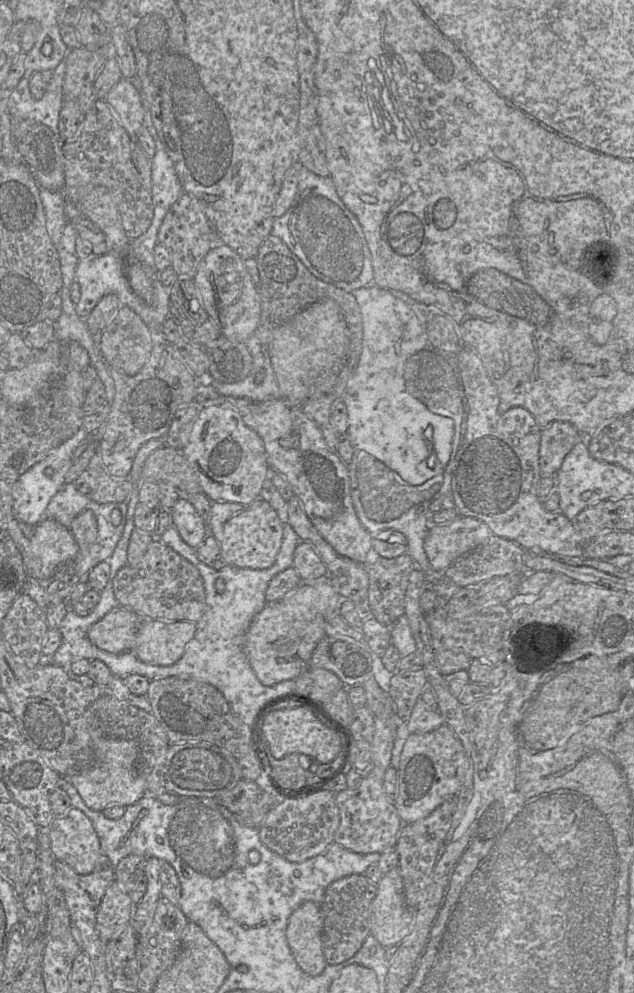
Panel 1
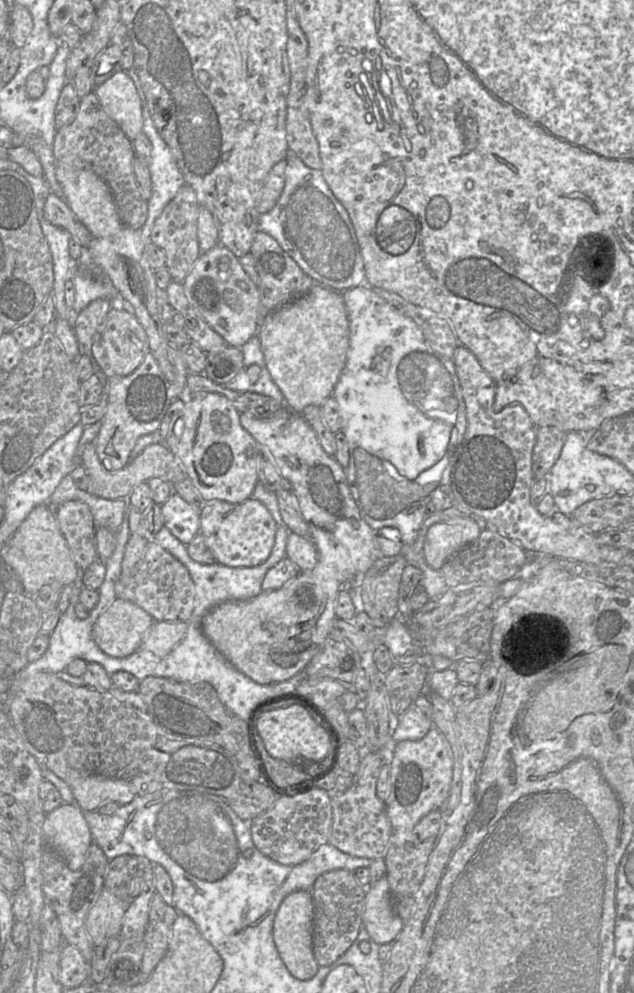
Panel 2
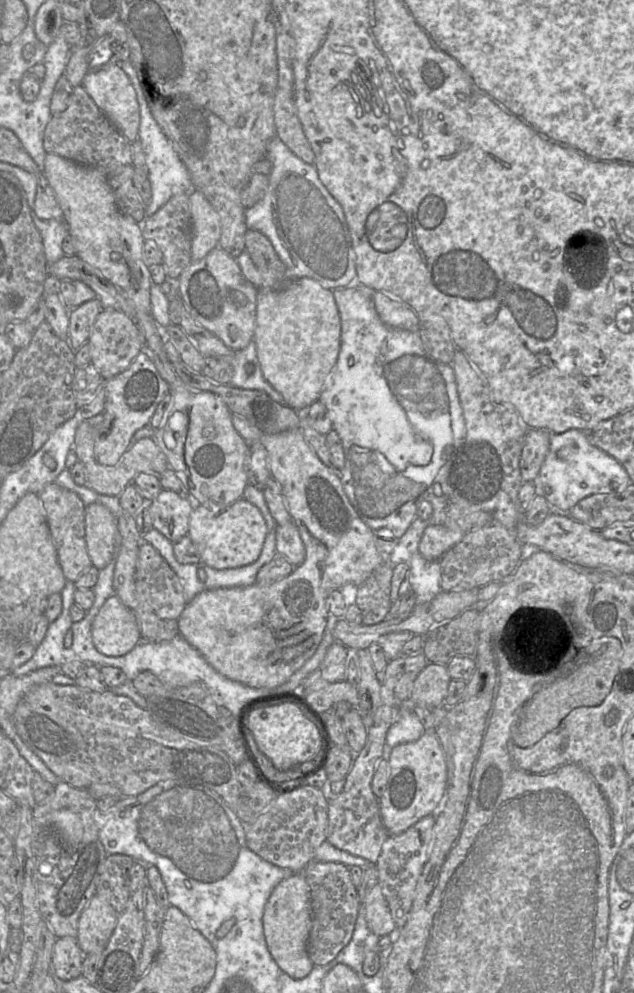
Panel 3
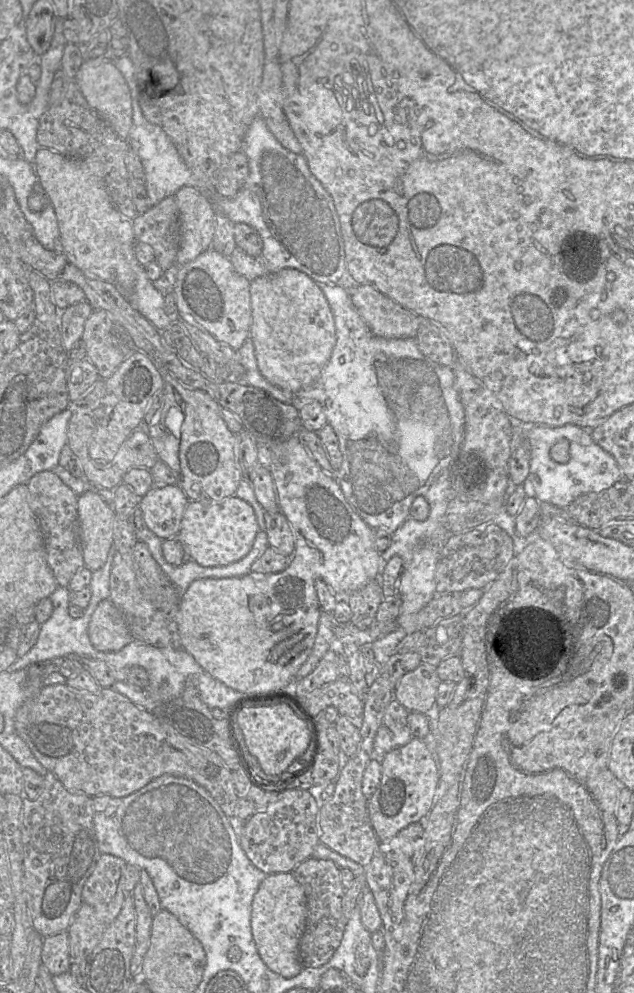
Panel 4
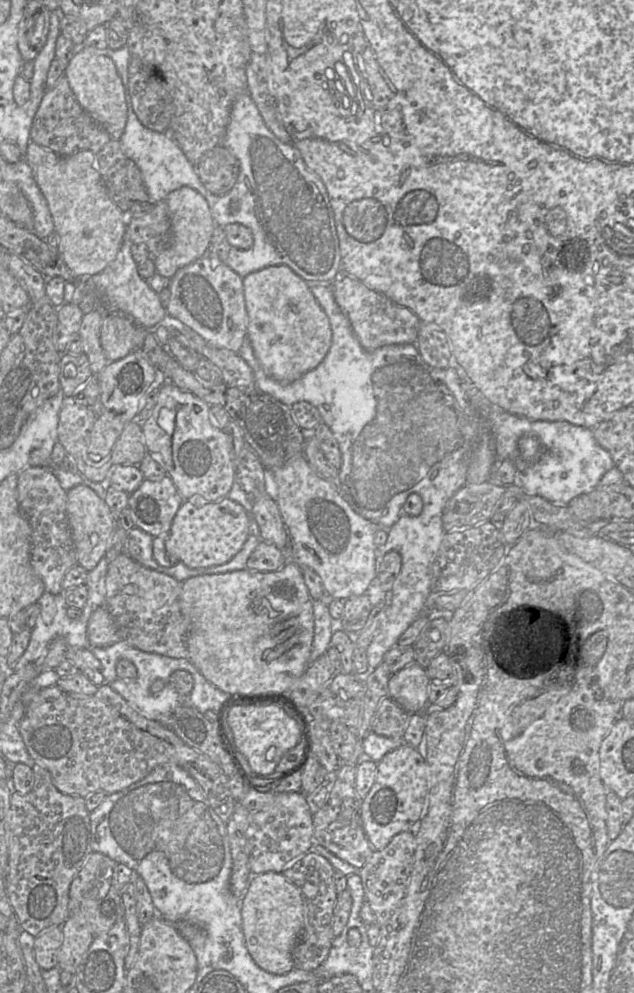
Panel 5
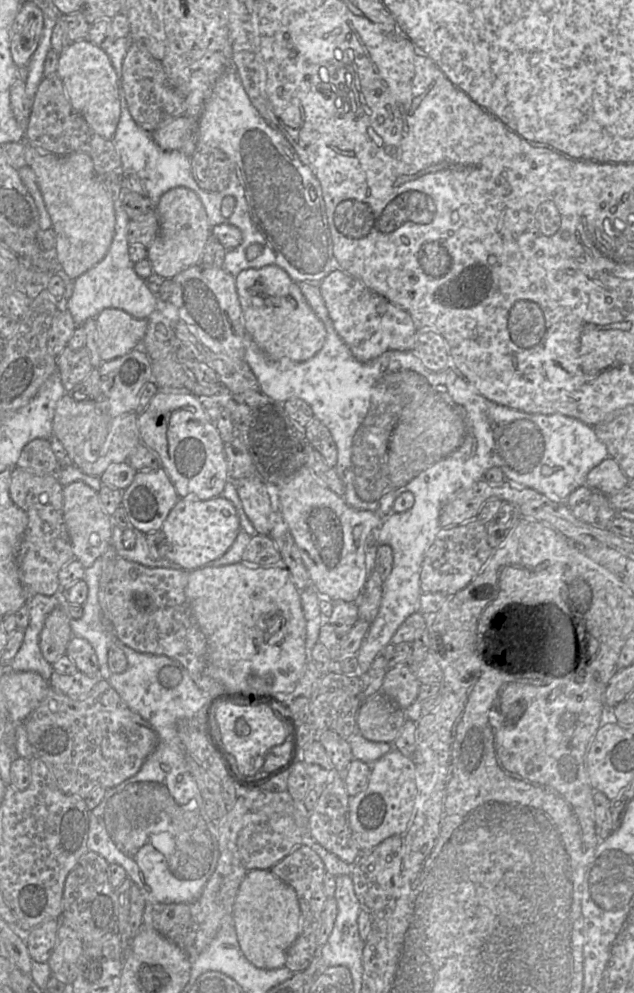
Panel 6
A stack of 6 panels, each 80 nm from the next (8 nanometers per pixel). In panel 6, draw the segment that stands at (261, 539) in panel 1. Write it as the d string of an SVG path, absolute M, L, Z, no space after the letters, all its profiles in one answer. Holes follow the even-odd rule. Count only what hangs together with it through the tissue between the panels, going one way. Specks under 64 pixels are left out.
M218 496L206 501L180 499L165 519L161 531L165 538L159 549L160 556L184 571L193 571L222 557L233 545L241 525L232 502Z

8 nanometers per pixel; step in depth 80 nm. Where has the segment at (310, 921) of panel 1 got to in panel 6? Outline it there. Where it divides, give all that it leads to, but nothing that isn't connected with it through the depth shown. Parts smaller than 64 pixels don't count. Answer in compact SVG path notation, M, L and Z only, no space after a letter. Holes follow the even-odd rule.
M254 869L243 878L232 910L240 949L255 967L285 967L286 954L300 933L301 910L297 893L269 869Z

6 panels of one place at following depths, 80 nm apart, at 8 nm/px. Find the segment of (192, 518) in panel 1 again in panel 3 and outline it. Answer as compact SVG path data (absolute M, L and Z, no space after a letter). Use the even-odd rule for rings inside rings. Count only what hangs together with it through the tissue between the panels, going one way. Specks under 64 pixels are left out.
M163 489L150 504L153 528L174 543L187 535L193 509L194 501Z

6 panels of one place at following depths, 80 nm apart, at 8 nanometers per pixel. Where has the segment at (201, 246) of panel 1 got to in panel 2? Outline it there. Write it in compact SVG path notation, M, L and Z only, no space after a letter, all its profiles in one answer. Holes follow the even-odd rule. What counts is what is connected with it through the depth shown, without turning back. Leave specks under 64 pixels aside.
M185 185L166 205L153 225L150 241L165 250L166 267L171 274L172 281L182 282L201 255L197 236L199 209L200 204L195 191Z

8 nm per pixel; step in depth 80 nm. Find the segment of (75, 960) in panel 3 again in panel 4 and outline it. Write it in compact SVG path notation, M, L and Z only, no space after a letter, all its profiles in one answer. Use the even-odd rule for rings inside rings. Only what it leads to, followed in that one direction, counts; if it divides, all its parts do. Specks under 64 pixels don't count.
M60 932L44 938L41 959L42 965L52 976L69 971L69 937L67 932Z

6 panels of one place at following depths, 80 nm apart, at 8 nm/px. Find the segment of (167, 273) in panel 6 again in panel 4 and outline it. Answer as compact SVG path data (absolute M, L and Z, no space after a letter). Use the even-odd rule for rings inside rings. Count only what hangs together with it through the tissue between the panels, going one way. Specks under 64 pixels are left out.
M191 186L180 188L174 197L180 218L180 247L175 263L182 266L211 249L216 210L207 196Z

